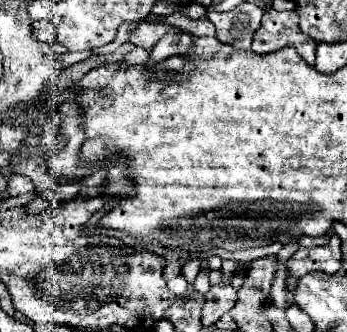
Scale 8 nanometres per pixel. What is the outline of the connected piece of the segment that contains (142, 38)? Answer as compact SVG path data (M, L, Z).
M140 24L136 26L136 30L130 34L130 42L144 48L144 50L152 50L156 46L156 42L162 38L162 36L170 36L170 34L176 34L180 36L180 32L172 26L160 26L160 24Z

